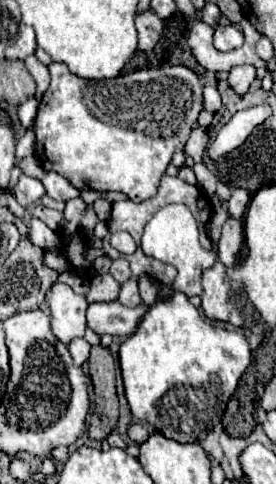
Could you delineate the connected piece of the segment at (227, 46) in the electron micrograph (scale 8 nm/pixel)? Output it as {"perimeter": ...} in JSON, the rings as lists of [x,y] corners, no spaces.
{"perimeter":[[[228,24],[228,26],[218,26],[214,32],[214,46],[222,52],[240,48],[240,44],[244,42],[244,36],[240,32],[240,28],[236,24]]]}

